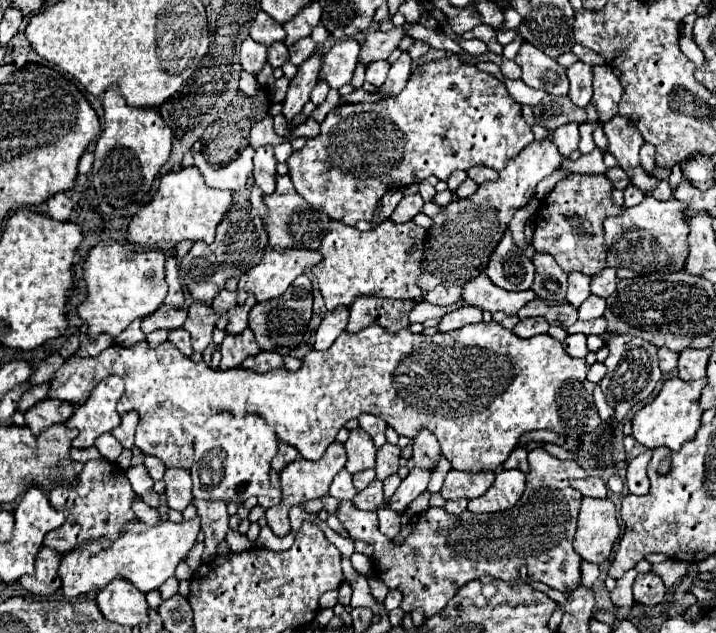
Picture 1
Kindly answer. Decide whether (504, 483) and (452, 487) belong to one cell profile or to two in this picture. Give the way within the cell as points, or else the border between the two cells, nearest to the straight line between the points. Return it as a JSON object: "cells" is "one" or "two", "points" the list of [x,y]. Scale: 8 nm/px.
{"cells":"two","points":[[468,501],[480,498],[489,490],[493,485],[496,471]]}

